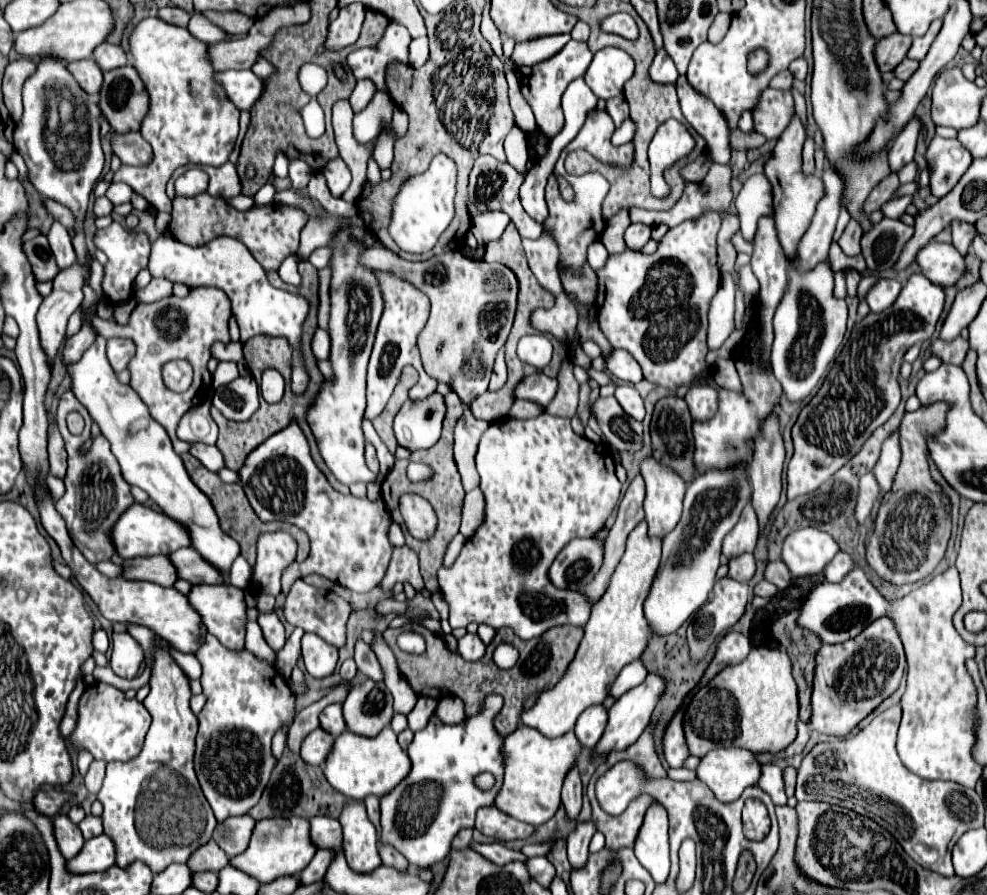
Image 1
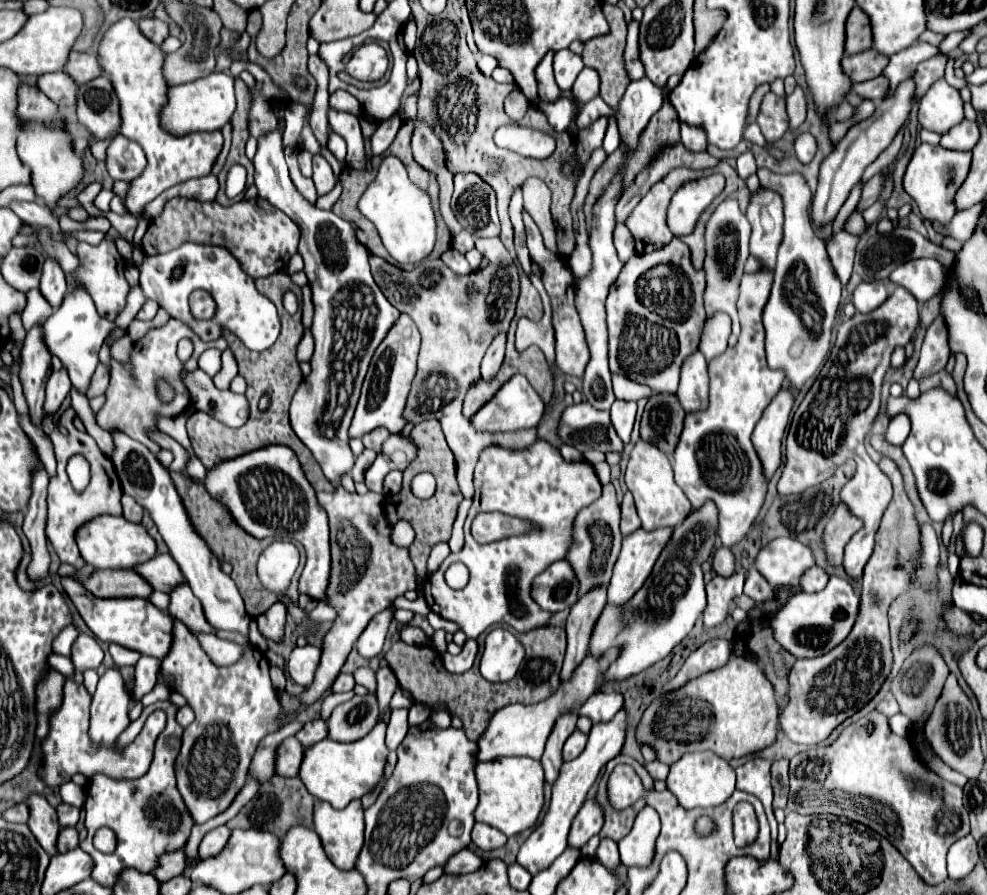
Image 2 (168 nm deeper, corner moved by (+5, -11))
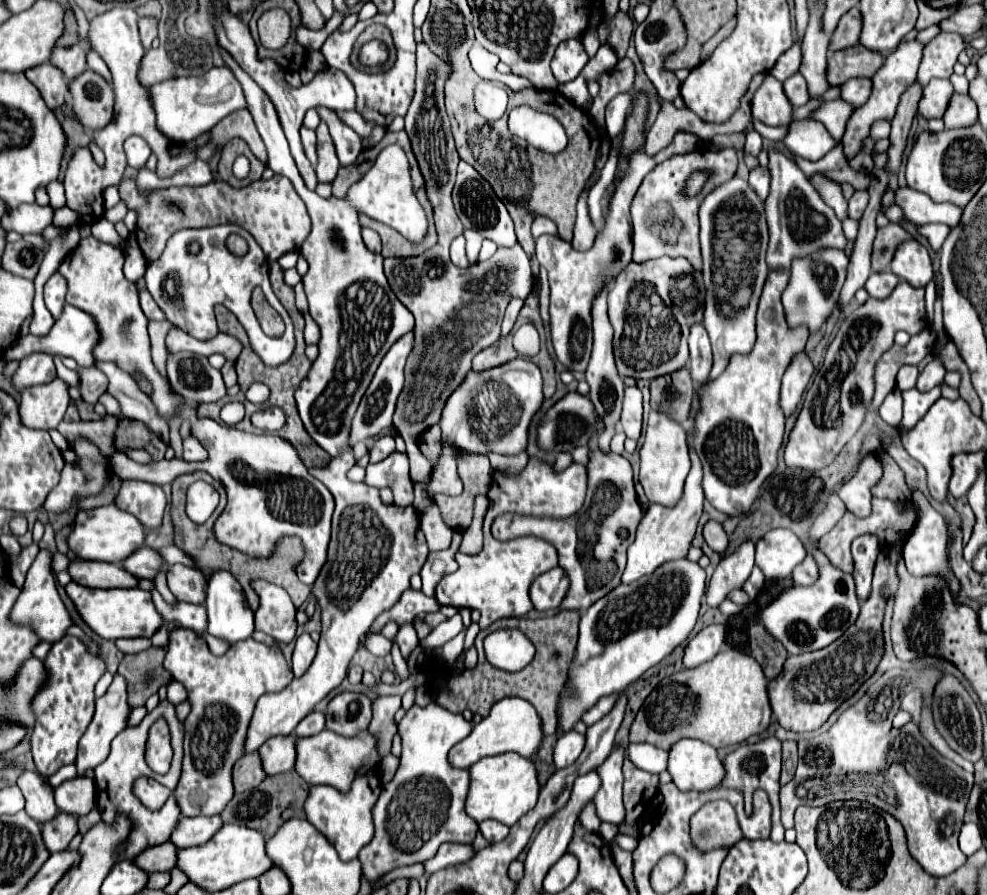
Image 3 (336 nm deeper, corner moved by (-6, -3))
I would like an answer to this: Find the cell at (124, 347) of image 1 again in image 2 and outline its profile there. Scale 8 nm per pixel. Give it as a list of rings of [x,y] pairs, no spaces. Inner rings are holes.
[[[98,364],[96,372],[94,372],[92,380],[90,380],[90,386],[88,386],[88,390],[86,390],[86,396],[88,396],[88,398],[94,398],[94,396],[104,394],[106,388],[108,388],[108,382],[110,382],[110,372],[108,372],[108,368],[104,368],[102,364]]]

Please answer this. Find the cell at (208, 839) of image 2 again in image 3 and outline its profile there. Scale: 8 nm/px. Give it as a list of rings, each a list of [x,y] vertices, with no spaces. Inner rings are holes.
[[[195,816],[195,818],[181,818],[175,832],[171,834],[171,842],[177,848],[193,848],[207,844],[215,832],[223,828],[221,816]]]

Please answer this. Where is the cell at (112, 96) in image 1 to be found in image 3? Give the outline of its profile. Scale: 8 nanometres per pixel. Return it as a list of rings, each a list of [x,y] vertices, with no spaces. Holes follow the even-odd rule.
[[[87,70],[77,76],[69,86],[75,118],[83,124],[83,128],[99,130],[111,124],[115,116],[115,92],[103,76],[95,74],[93,70]]]

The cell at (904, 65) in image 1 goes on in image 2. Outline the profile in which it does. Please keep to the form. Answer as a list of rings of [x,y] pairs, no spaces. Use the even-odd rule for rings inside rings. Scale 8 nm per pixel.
[[[878,76],[878,78],[872,78],[872,80],[866,80],[866,82],[860,82],[860,84],[854,84],[852,86],[852,92],[858,94],[860,98],[864,100],[872,100],[872,102],[880,102],[882,96],[886,94],[886,88],[888,88],[888,82]]]

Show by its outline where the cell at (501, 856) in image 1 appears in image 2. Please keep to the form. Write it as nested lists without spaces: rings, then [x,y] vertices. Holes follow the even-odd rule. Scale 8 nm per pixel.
[[[464,848],[448,858],[448,862],[444,864],[444,874],[468,874],[468,872],[474,872],[476,868],[480,868],[480,864],[482,864],[482,860],[468,848]]]

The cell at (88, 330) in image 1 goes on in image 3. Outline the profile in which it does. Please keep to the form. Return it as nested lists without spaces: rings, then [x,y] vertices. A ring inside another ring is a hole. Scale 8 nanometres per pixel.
[[[55,378],[51,384],[23,388],[19,404],[21,422],[27,428],[57,428],[65,416],[69,400],[69,384],[61,378]]]

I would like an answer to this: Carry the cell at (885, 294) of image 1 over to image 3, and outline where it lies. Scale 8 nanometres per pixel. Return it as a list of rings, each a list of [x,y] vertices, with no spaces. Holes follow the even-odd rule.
[[[871,272],[869,280],[865,282],[865,290],[869,292],[871,298],[883,300],[883,298],[887,298],[895,290],[897,284],[899,284],[899,278],[893,272],[883,272],[883,274]]]

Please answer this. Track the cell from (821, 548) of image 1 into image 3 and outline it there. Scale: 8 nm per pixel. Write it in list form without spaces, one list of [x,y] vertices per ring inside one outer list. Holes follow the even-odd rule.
[[[785,528],[769,530],[759,542],[757,542],[757,556],[755,564],[763,570],[763,574],[769,580],[777,578],[789,578],[793,568],[803,562],[807,556],[807,550],[803,542]]]

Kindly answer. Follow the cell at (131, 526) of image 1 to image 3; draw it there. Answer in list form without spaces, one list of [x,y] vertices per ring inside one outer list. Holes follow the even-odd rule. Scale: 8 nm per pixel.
[[[115,504],[81,510],[75,516],[75,526],[69,534],[71,550],[83,560],[101,560],[101,562],[123,562],[135,550],[145,544],[145,530],[135,516],[123,512]]]

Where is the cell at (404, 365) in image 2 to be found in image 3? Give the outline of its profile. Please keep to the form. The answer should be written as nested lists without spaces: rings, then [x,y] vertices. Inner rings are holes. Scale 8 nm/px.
[[[407,332],[407,334],[401,336],[401,338],[391,346],[391,350],[385,354],[385,358],[383,358],[383,362],[379,364],[379,368],[377,368],[377,372],[375,372],[375,378],[373,378],[371,386],[367,388],[367,392],[365,392],[365,396],[363,396],[359,408],[357,408],[357,414],[355,414],[355,418],[353,418],[353,426],[351,426],[351,446],[353,446],[355,442],[359,442],[359,440],[373,438],[373,436],[377,436],[383,428],[389,428],[389,426],[391,426],[399,392],[403,392],[403,384],[405,384],[403,368],[405,368],[407,356],[411,354],[411,348],[413,348],[413,332]]]

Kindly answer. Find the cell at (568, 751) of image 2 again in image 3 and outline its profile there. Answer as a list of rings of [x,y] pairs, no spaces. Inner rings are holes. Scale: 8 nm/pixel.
[[[575,730],[563,734],[563,738],[559,738],[555,746],[555,754],[553,754],[555,766],[557,768],[571,766],[579,758],[579,752],[583,752],[583,744],[585,744],[585,734],[579,734]]]

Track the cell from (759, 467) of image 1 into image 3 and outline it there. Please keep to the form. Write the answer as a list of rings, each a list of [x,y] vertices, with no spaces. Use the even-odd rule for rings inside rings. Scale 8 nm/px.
[[[805,352],[797,354],[793,358],[793,362],[789,364],[789,368],[783,376],[783,384],[781,384],[779,406],[781,406],[785,418],[789,418],[797,410],[797,404],[801,402],[803,392],[811,380],[811,374],[813,374],[811,358]]]

